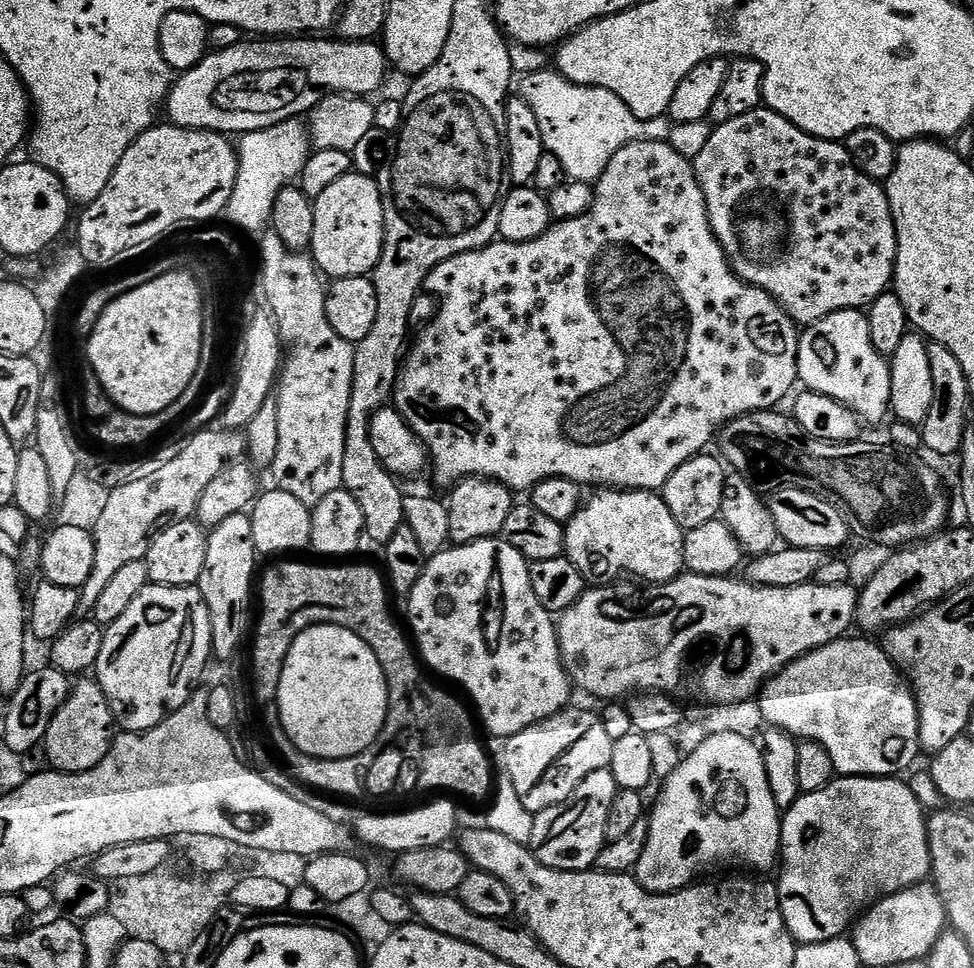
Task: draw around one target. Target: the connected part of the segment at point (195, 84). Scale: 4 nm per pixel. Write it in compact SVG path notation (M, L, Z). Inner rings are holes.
M252 38L230 50L209 51L198 66L179 73L166 101L167 119L178 128L200 128L203 132L243 134L257 132L311 113L324 97L333 94L371 97L384 84L390 65L379 43L366 40L320 40L324 38Z

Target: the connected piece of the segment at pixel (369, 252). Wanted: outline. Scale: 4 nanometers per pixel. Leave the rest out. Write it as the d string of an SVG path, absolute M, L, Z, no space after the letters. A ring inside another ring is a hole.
M353 170L315 197L312 206L314 238L310 255L325 277L341 280L375 273L384 249L385 205L385 201L380 200L380 188L376 182L373 177L363 176Z

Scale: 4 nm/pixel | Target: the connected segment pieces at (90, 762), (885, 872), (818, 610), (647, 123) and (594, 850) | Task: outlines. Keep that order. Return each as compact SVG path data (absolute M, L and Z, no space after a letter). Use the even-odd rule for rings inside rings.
M84 678L68 693L68 701L54 714L42 741L42 749L57 772L85 772L102 762L112 748L114 717L112 707L95 679Z
M878 776L833 779L822 790L797 796L783 813L780 821L780 860L780 909L792 939L797 945L841 939L853 927L857 917L877 900L929 879L932 859L926 810L918 798L914 798L903 779Z
M681 574L674 580L667 580L665 584L654 584L645 587L645 592L635 592L628 584L620 584L617 588L612 586L592 586L585 590L573 605L569 606L558 616L558 635L560 637L560 660L564 664L564 669L568 671L568 679L577 689L589 692L592 696L597 696L600 702L616 702L629 694L639 694L641 692L666 692L671 693L672 688L680 684L680 679L684 676L684 659L688 656L688 651L695 646L699 640L708 640L712 647L712 653L708 656L708 661L704 664L704 669L700 672L700 688L704 691L706 701L713 705L736 704L744 701L751 701L760 692L772 676L778 675L788 664L794 662L800 656L804 656L810 651L818 650L828 643L843 637L848 627L856 624L856 602L858 599L857 589L851 583L839 584L838 586L822 586L815 582L807 584L795 584L789 588L766 588L758 584L750 584L743 579L729 578L727 576L694 576L691 574Z
M555 70L526 73L524 81L520 84L518 96L534 114L534 118L542 130L545 149L552 152L554 158L558 158L558 162L562 162L562 170L568 180L583 180L585 182L599 180L600 175L606 170L606 166L610 166L610 158L614 158L614 154L618 154L618 150L622 150L630 142L639 140L668 140L673 127L667 115L653 120L639 120L628 109L626 102L622 102L622 98L618 98L618 94L610 94L610 90L575 84Z
M607 767L594 770L594 774L583 780L578 790L574 790L574 794L566 798L566 802L535 813L532 817L534 830L530 847L538 862L542 862L542 866L563 872L589 871L604 849L606 818L610 814L610 802L614 802L617 791L611 770Z

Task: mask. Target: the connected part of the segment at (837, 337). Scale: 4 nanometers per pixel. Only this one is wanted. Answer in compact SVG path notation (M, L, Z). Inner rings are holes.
M851 308L838 310L818 322L807 325L800 332L798 346L799 383L809 392L842 402L860 417L861 421L876 424L890 409L889 361L870 342L868 317L863 311Z

